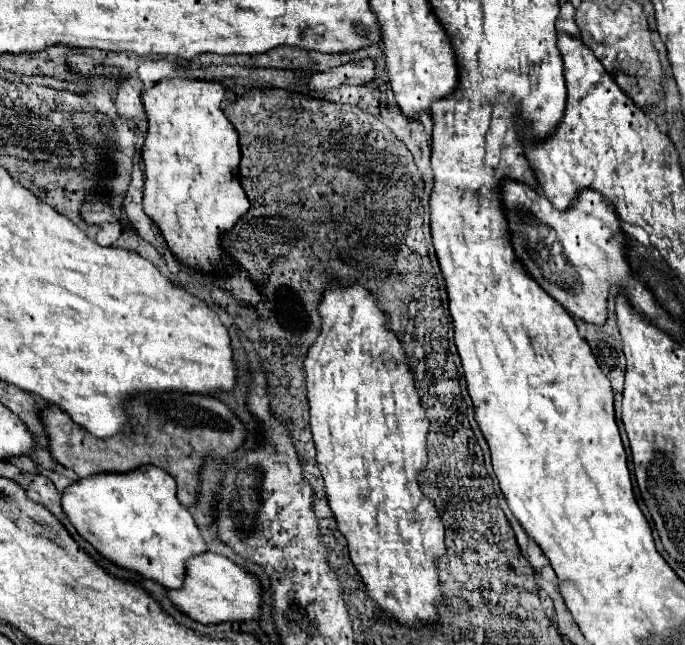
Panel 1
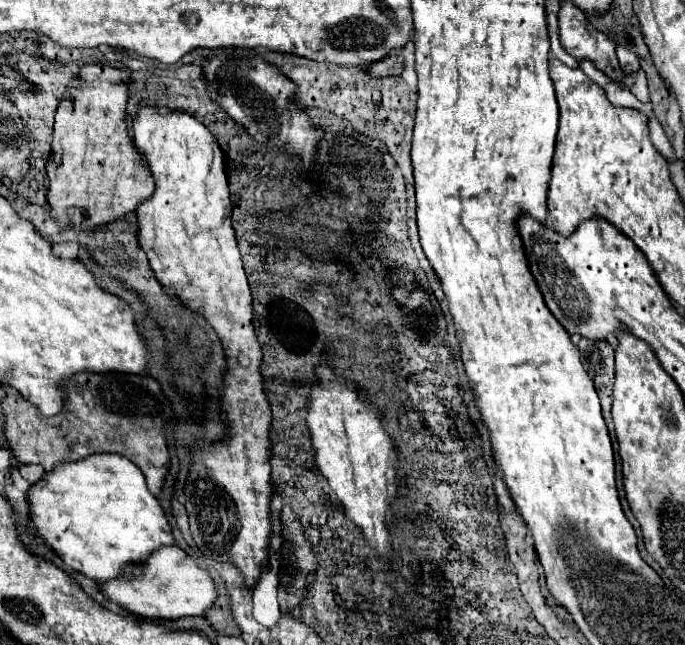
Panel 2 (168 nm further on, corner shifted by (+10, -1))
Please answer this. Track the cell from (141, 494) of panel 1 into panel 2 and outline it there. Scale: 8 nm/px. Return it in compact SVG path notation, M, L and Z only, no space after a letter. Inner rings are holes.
M116 453L86 457L84 461L76 461L72 465L60 465L54 473L46 473L30 489L30 513L30 529L38 529L38 535L62 557L68 567L100 583L122 577L128 565L144 565L156 549L176 545L166 513L160 501L148 491L144 473L130 459Z

